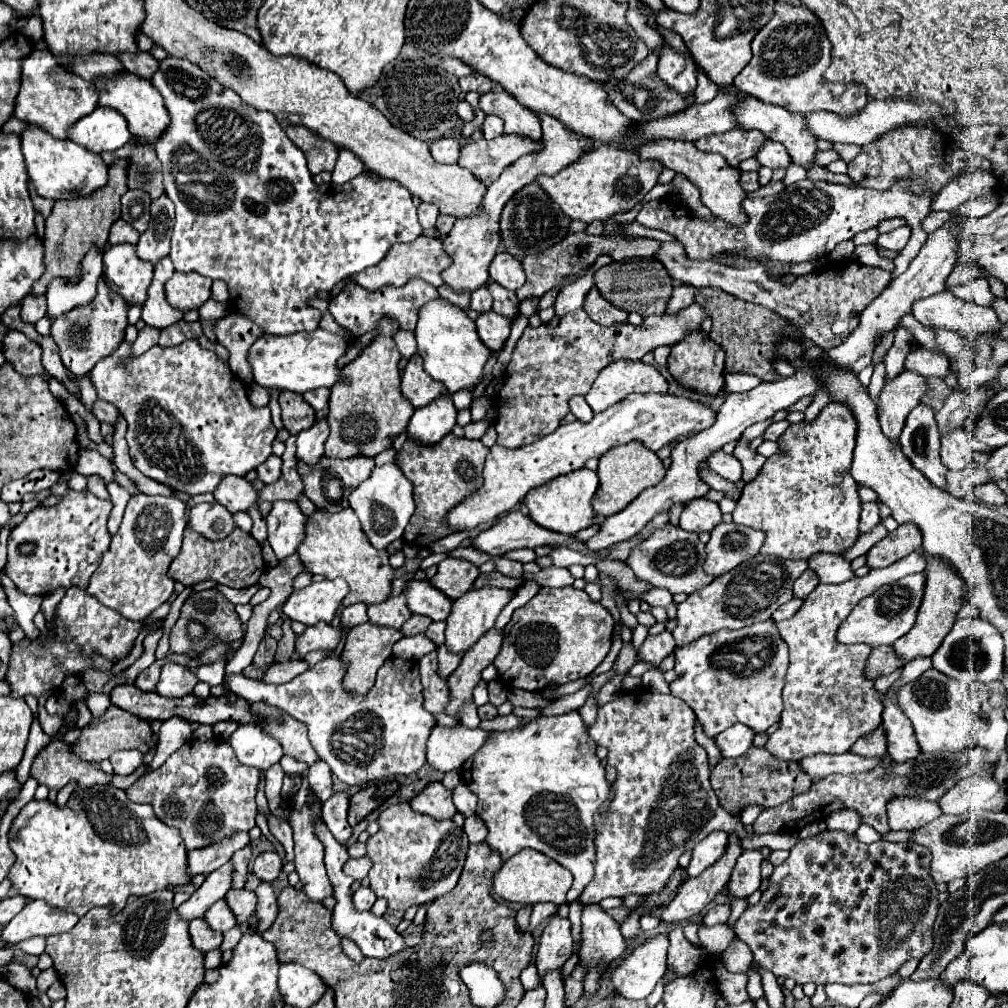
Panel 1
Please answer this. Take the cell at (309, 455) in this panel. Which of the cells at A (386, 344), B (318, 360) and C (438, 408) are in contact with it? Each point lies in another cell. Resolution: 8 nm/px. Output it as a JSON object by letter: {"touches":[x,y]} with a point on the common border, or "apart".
{"A":{"touches":[328,434]},"B":"apart","C":"apart"}

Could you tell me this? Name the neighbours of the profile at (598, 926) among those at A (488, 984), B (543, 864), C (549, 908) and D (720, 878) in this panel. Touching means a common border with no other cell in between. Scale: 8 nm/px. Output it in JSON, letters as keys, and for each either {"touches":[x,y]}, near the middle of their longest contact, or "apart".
{"A":"apart","B":"apart","C":"apart","D":"apart"}

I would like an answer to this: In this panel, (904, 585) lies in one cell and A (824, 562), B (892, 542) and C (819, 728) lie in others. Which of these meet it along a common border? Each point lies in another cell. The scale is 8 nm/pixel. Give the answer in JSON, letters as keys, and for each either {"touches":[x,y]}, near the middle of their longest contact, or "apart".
{"A":"apart","B":"apart","C":{"touches":[859,602]}}

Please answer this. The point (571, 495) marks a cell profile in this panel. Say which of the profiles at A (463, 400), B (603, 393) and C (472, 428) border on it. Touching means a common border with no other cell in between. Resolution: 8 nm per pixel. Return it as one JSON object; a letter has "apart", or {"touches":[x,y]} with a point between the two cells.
{"A":"apart","B":"apart","C":"apart"}

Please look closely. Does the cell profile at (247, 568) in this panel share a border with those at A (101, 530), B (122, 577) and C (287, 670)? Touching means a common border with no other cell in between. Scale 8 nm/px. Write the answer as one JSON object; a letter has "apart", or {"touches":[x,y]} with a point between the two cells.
{"A":"apart","B":{"touches":[176,556]},"C":"apart"}

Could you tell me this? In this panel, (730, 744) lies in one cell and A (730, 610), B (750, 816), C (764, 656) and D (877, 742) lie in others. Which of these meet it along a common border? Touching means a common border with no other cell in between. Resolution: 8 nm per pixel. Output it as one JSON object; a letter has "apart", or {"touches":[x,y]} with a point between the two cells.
{"A":"apart","B":"apart","C":{"touches":[734,724]},"D":"apart"}

